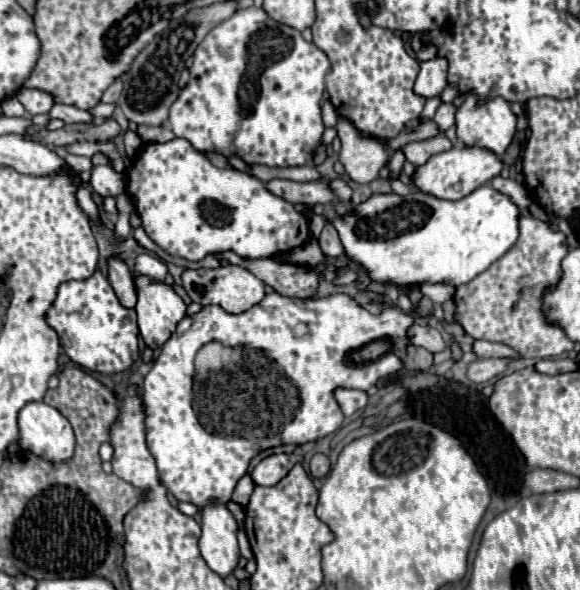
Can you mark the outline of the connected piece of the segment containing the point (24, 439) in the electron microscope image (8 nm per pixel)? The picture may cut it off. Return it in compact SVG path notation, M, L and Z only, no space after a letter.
M43 401L27 403L19 411L19 443L25 451L29 451L49 463L67 463L75 451L75 435L73 435L71 423L55 407L43 403Z

